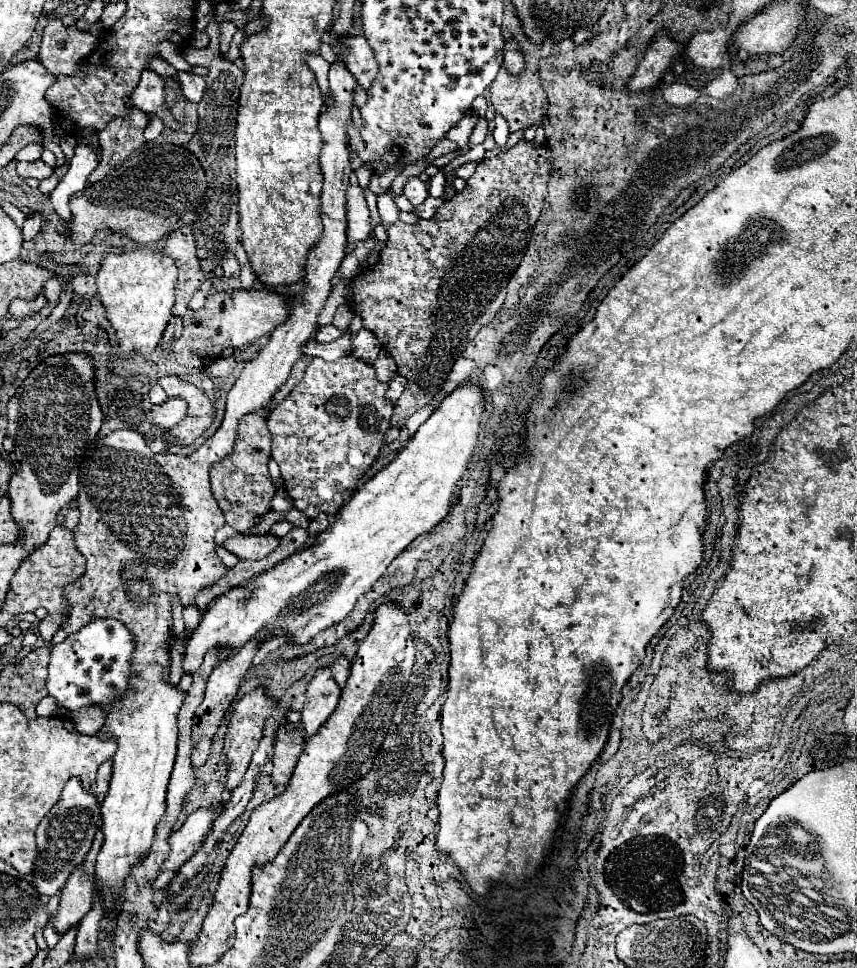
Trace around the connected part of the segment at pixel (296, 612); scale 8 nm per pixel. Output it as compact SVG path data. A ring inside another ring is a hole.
M466 383L466 385L462 385L462 387L458 387L458 389L454 389L442 403L440 403L440 407L432 413L432 417L428 419L428 421L424 421L420 427L418 427L418 431L414 433L414 437L410 439L410 443L396 455L396 459L390 463L390 465L386 465L384 469L380 469L370 481L366 481L362 487L358 487L356 491L354 491L354 495L352 495L352 499L340 509L340 513L334 517L334 521L330 521L330 525L328 525L328 529L326 531L322 531L318 537L316 537L316 541L308 547L308 549L304 549L304 551L300 551L300 553L294 553L294 555L290 555L288 559L284 559L282 563L278 563L276 567L272 567L272 569L268 569L268 571L264 571L264 573L260 573L258 577L254 577L248 585L238 585L238 587L232 587L230 591L226 591L224 595L220 595L210 607L208 607L208 611L206 611L206 615L202 617L202 621L200 621L200 625L196 627L196 631L188 637L188 643L186 643L186 659L184 659L184 671L188 671L188 673L194 673L198 667L200 667L200 663L202 663L202 657L206 655L206 651L208 649L212 649L212 647L220 647L220 649L226 649L226 647L230 647L232 651L230 653L234 653L234 651L238 651L246 641L250 641L250 639L254 639L254 637L258 637L260 635L260 629L266 629L266 635L264 635L264 639L268 639L270 635L274 635L274 633L288 633L290 635L290 639L294 641L294 643L308 643L316 633L320 633L320 631L324 631L324 629L328 629L328 627L332 627L332 625L336 625L336 623L340 623L352 609L354 609L354 605L356 605L356 601L358 601L358 597L360 595L364 595L366 591L370 591L372 589L372 585L378 581L378 577L382 577L384 575L384 571L386 571L386 567L418 537L418 535L422 535L422 533L428 533L434 525L438 525L446 515L448 515L448 511L450 511L450 507L452 507L452 503L454 503L454 499L456 499L456 491L458 491L458 485L460 485L460 481L462 481L462 475L466 473L466 469L468 469L468 461L470 461L470 457L474 455L474 451L476 451L476 445L478 445L478 435L480 435L480 419L482 419L482 413L484 413L484 403L486 403L486 399L484 399L484 391L482 391L482 387L480 385L476 385L476 383Z

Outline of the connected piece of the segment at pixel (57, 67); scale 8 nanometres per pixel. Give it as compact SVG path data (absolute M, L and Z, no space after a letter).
M60 19L46 25L40 45L42 65L58 75L72 75L78 69L78 61L88 57L98 47L98 37L84 33L76 27L66 27Z

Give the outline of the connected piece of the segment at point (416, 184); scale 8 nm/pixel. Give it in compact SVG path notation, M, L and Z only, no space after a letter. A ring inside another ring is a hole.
M408 177L406 185L404 185L404 195L418 207L428 197L428 191L418 177Z

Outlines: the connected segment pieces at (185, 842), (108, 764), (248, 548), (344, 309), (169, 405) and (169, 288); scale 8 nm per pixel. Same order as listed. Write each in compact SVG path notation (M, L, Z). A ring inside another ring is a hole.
M208 807L194 811L186 823L170 835L170 857L164 861L162 871L174 869L178 871L206 841L206 833L210 833L210 825L214 825L214 817L222 813L222 807Z
M104 761L98 769L98 775L96 775L96 783L94 783L94 793L98 797L98 801L102 803L106 793L108 793L108 787L110 787L110 777L112 777L112 761Z
M272 533L264 535L236 535L224 543L224 547L242 559L262 559L278 547L278 537Z
M342 305L342 307L336 309L336 315L334 315L332 325L334 325L336 329L344 331L344 329L348 329L348 325L352 323L352 319L354 319L354 311L352 311L348 305Z
M170 397L166 403L152 407L152 417L156 425L170 429L178 421L182 421L182 417L186 417L186 401L182 401L180 397Z
M142 247L124 249L120 253L110 251L102 255L102 265L96 275L96 287L98 297L106 307L108 319L118 333L122 357L128 357L134 349L150 353L160 343L166 323L172 317L174 285L176 285L174 259L162 251Z

